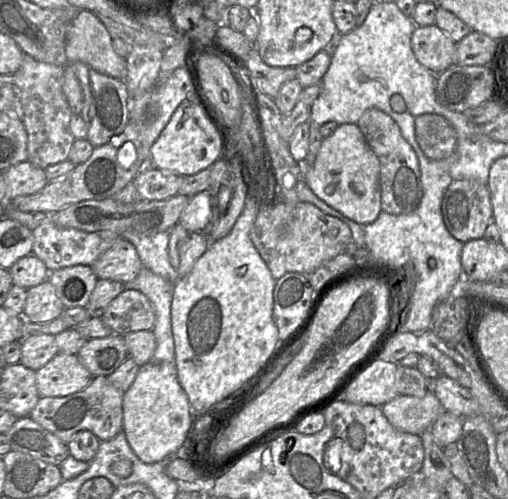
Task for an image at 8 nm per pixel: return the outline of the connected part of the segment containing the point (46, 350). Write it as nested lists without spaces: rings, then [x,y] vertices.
[[[35,334],[16,341],[21,341],[20,363],[34,371],[60,352],[52,334]]]

